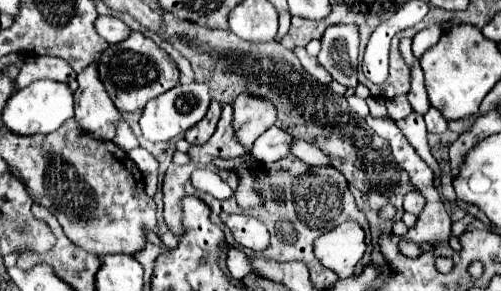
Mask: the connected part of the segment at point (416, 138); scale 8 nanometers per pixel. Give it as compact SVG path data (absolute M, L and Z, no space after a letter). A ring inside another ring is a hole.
M411 113L405 121L395 121L397 126L405 133L405 137L418 155L428 164L435 174L442 172L438 161L432 156L427 140L427 128L423 117Z

